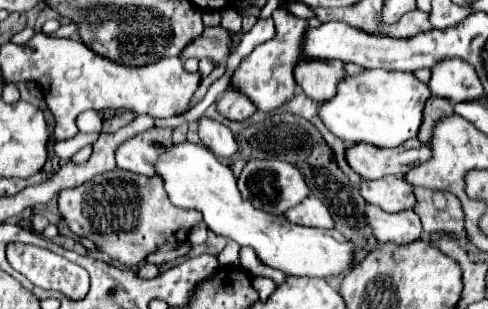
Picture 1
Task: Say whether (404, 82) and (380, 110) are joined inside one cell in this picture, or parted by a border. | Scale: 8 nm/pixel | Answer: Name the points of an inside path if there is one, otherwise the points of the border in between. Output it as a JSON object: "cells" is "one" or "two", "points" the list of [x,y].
{"cells":"one","points":[[387,97]]}

